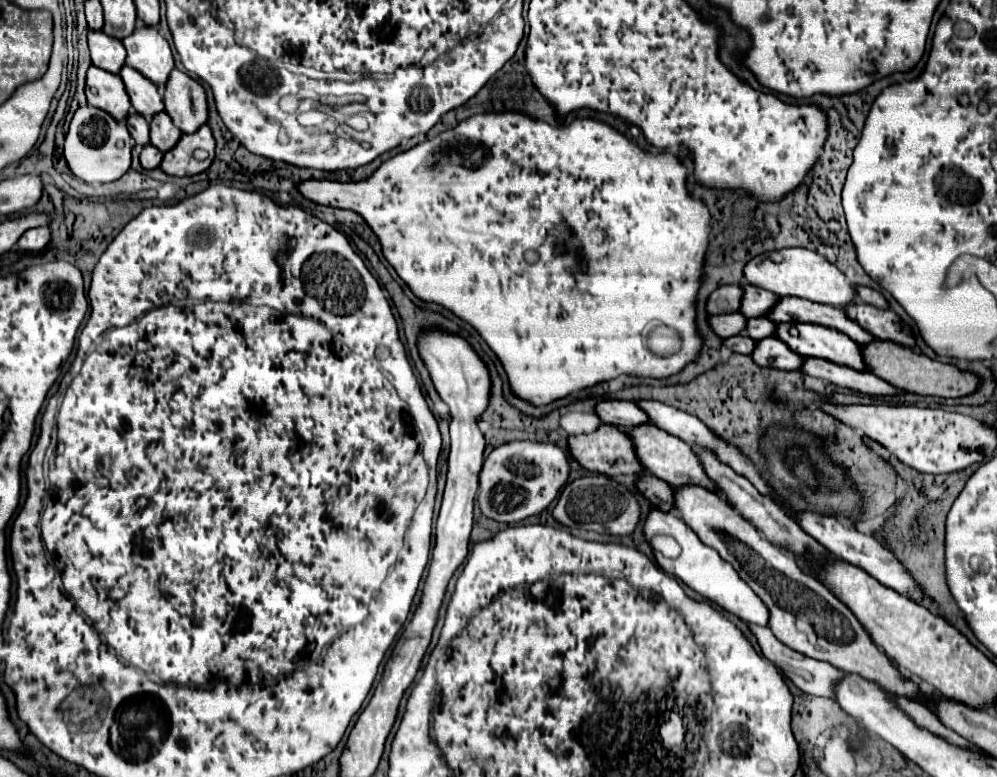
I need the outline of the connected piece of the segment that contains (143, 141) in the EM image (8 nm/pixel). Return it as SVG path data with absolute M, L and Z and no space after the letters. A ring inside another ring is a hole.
M131 113L125 123L127 123L127 129L137 145L141 145L141 147L149 145L149 123L145 119L141 119L141 115Z

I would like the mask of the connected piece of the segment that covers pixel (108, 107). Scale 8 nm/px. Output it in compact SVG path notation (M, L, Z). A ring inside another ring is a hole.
M89 67L85 93L89 105L107 111L117 121L125 121L131 113L131 101L119 75L109 75L107 71Z

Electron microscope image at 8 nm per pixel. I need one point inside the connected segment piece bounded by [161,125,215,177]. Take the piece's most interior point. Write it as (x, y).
(180, 162)

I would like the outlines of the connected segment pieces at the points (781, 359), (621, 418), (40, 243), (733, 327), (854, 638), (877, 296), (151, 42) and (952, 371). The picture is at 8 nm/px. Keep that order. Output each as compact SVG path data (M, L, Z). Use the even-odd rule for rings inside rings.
M761 339L757 341L757 347L753 351L753 361L761 367L775 367L775 369L785 369L785 371L797 371L803 365L803 357L791 351L781 339Z
M601 401L597 405L597 415L601 421L621 429L639 427L651 421L649 415L631 401Z
M37 227L37 229L29 229L29 231L25 231L25 235L21 235L21 239L17 241L17 249L41 251L49 245L49 241L51 241L49 227Z
M727 313L727 315L717 315L717 317L711 317L709 319L713 331L727 339L727 337L733 337L733 335L743 335L745 333L745 327L747 327L747 317L743 313Z
M681 487L675 489L675 511L709 547L719 551L721 559L735 567L741 579L769 607L769 627L787 647L793 647L813 659L833 663L833 667L841 667L847 673L857 673L893 695L909 699L919 699L923 695L921 685L901 673L899 667L881 653L869 635L865 635L857 617L825 585L811 579L811 575L805 575L789 553L783 553L761 537L757 529L725 499L701 487Z
M857 287L857 297L859 297L859 301L863 301L867 305L873 305L873 307L879 307L879 309L889 307L887 299L879 291L875 291L871 287Z
M137 27L133 35L125 37L123 47L127 49L127 65L137 69L155 85L165 85L173 71L173 53L169 43L159 35L157 29Z
M877 339L869 347L863 347L863 351L865 351L865 363L869 363L869 371L871 373L875 373L877 377L883 377L887 383L891 383L891 385L895 385L899 389L905 389L909 393L935 395L935 397L965 397L965 395L975 393L981 387L981 379L975 373L961 371L955 365L947 365L947 363L935 361L935 359L923 355L923 353L915 353L909 347L899 347L897 343L891 343L891 341L879 341Z

